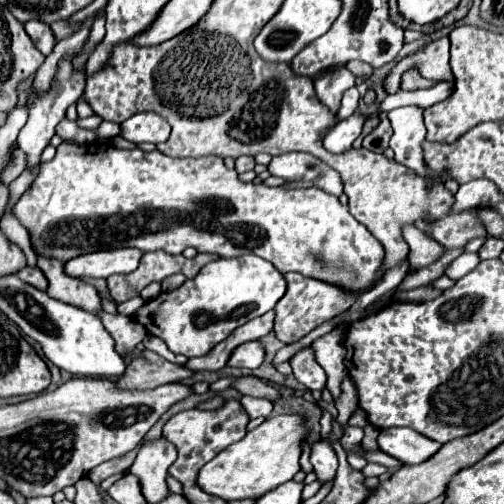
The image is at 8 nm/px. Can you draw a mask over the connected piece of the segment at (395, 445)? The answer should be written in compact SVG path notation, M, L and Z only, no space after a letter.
M406 427L382 429L378 445L384 453L402 461L404 465L418 465L430 459L442 445Z

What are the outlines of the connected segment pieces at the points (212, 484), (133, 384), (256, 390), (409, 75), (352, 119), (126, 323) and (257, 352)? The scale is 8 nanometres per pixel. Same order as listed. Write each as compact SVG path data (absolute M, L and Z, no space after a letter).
M278 415L268 417L262 425L226 449L222 449L210 463L200 471L198 485L210 493L218 495L224 501L262 497L264 493L276 489L278 485L290 481L300 471L302 443L308 439L310 427L302 415Z
M144 351L140 357L136 357L122 379L118 379L118 385L124 389L154 389L158 385L166 383L180 383L194 377L194 371L174 365L160 355L154 355L152 351Z
M252 375L238 377L232 383L232 389L236 389L242 395L252 395L252 397L266 397L266 399L276 399L278 397L278 391L274 387L270 387L268 383L264 383L258 377L252 377Z
M410 69L402 76L401 89L407 91L413 91L417 89L422 89L422 87L432 87L434 83L430 83L428 79L420 77L416 69Z
M350 115L348 119L340 121L326 137L324 137L324 147L330 153L344 153L352 147L352 143L356 141L356 137L362 131L364 121L368 119L368 115Z
M106 311L98 313L98 319L102 319L102 325L106 327L106 331L110 331L112 339L114 339L114 347L120 355L130 355L136 345L146 337L146 331L140 323L136 323L132 317L124 317L124 315L110 315Z
M250 341L244 343L240 347L236 347L236 351L232 353L228 367L248 367L248 369L256 369L264 363L266 351L264 345L260 341Z

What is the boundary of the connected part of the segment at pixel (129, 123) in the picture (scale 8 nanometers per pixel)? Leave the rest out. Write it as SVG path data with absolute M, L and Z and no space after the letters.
M138 113L122 123L122 137L132 143L162 143L170 137L170 125L158 113Z

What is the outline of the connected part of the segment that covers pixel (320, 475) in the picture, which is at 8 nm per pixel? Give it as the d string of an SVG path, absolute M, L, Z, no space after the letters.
M318 441L318 443L312 447L310 461L312 461L312 465L314 465L316 481L320 481L322 485L326 485L328 481L334 479L338 461L336 461L336 453L334 453L334 449L330 447L330 443Z

